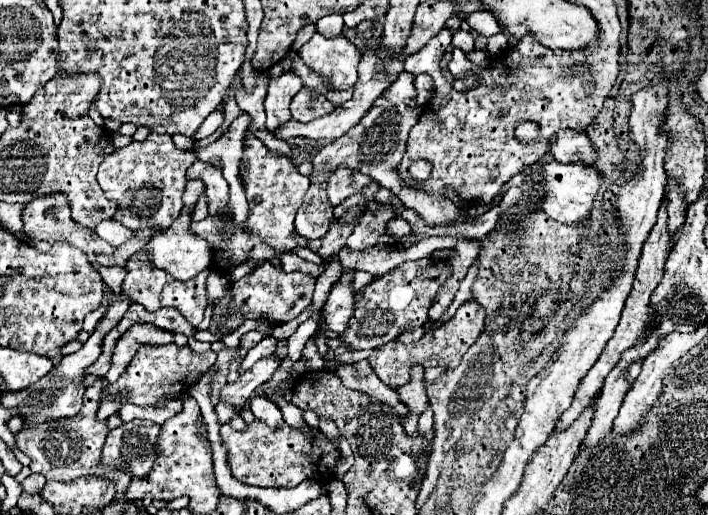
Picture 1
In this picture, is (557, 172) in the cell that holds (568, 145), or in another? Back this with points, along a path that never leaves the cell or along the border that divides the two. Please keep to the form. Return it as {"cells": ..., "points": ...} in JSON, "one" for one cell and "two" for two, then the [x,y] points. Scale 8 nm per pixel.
{"cells":"two","points":[[554,160],[565,164],[576,164],[580,162],[581,164],[583,164],[583,166],[593,165]]}

